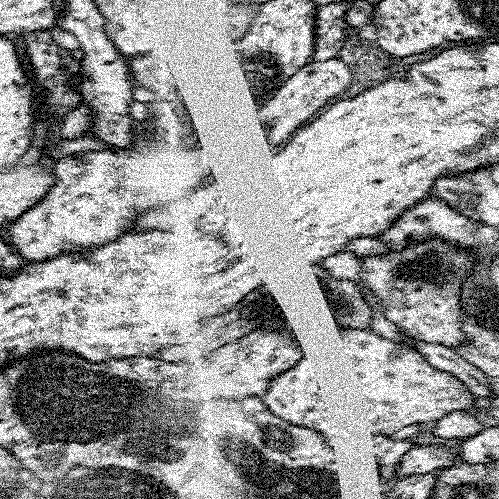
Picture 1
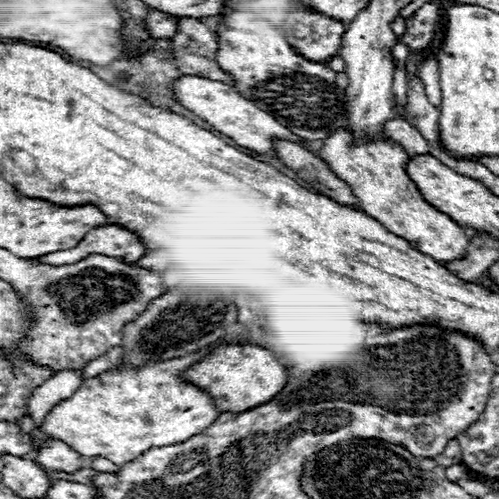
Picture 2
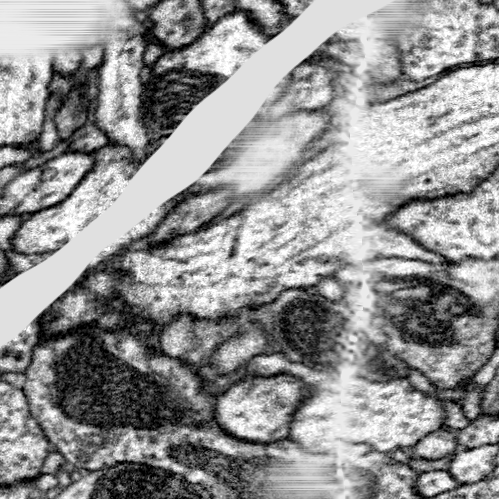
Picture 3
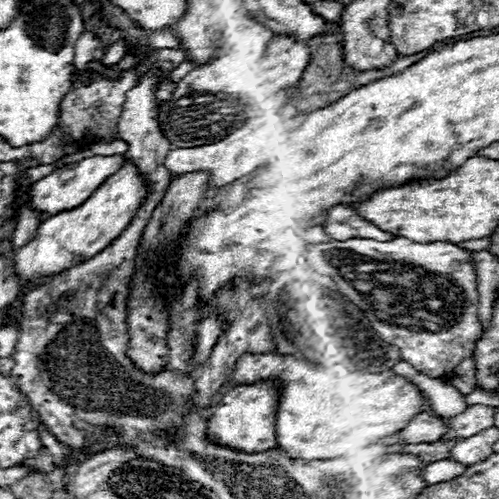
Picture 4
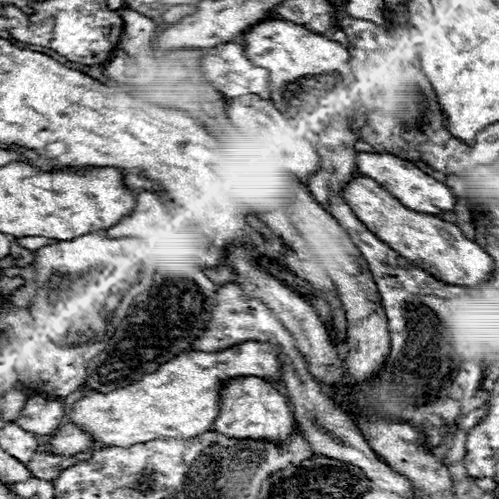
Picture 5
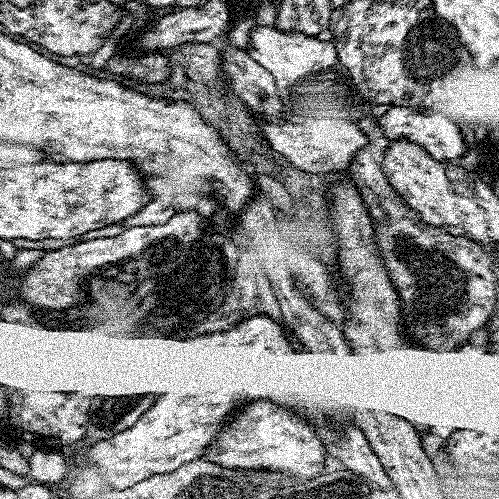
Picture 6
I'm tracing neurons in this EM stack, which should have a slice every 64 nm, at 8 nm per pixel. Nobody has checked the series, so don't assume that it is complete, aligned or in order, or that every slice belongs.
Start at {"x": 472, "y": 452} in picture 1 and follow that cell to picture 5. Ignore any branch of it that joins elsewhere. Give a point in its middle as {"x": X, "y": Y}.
{"x": 9, "y": 471}

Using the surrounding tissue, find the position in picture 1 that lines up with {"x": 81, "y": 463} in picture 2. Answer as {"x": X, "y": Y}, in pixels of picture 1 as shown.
{"x": 435, "y": 428}

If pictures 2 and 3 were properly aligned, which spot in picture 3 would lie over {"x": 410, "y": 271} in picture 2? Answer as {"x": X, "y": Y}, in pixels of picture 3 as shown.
{"x": 101, "y": 287}

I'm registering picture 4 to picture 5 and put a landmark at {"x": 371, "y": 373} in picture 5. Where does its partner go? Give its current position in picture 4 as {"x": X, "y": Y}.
{"x": 136, "y": 379}

